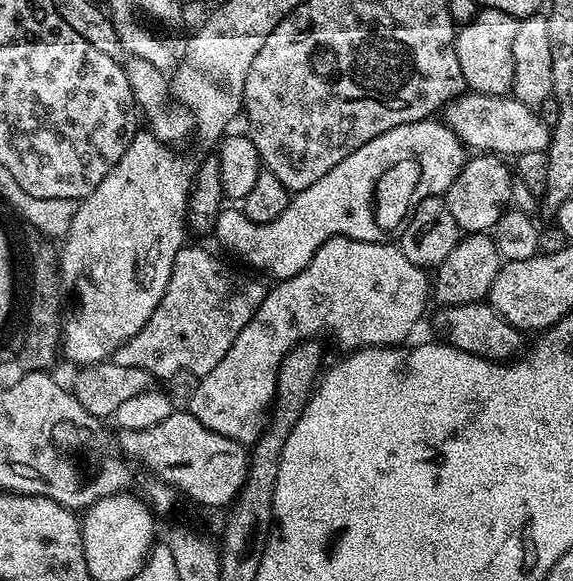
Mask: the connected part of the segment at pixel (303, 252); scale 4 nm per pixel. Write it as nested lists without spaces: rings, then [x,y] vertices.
[[[430,119],[416,121],[413,124],[401,124],[371,139],[341,163],[337,163],[311,187],[294,194],[287,209],[270,223],[257,224],[247,219],[245,213],[237,207],[222,208],[220,215],[216,217],[213,237],[223,248],[273,277],[272,280],[293,278],[299,271],[306,269],[315,251],[331,237],[382,243],[394,238],[404,229],[419,203],[427,198],[444,196],[451,183],[458,177],[468,157],[466,146],[454,135],[453,129],[440,120]]]

